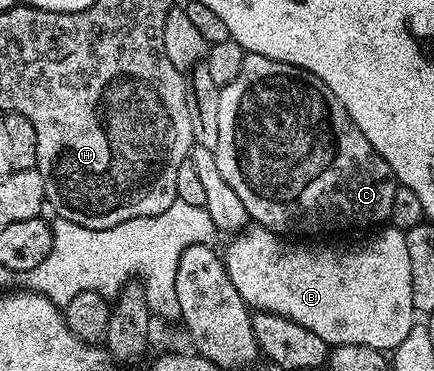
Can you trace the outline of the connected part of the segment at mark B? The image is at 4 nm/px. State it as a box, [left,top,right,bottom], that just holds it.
[221,225,417,353]

